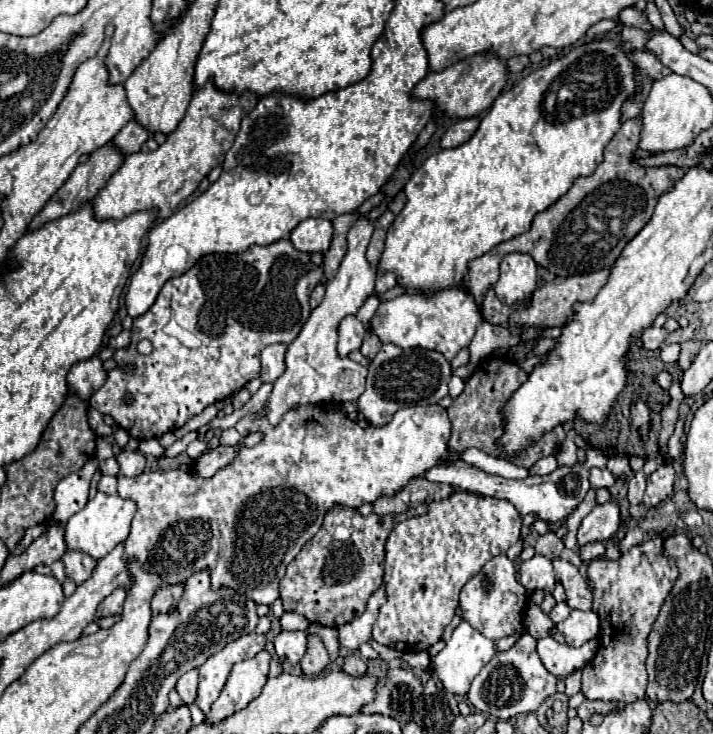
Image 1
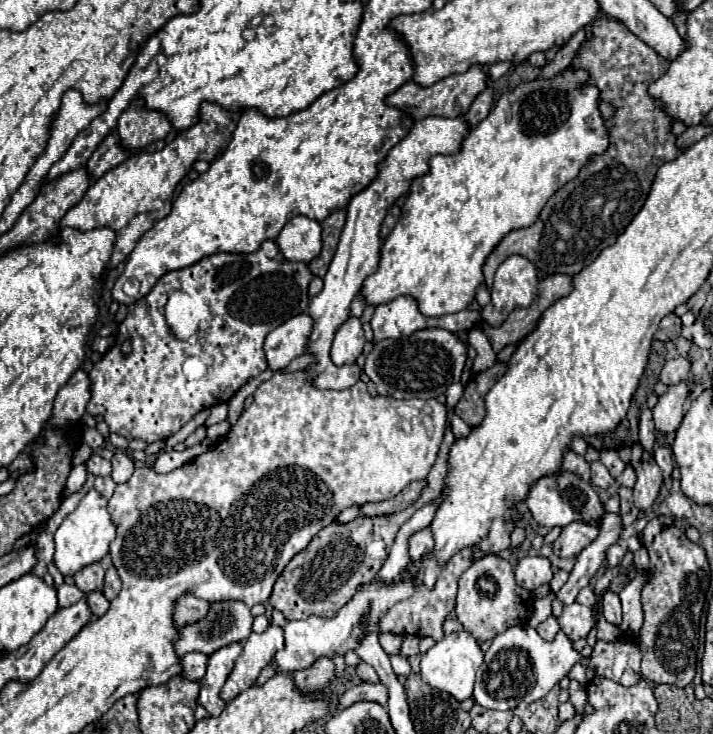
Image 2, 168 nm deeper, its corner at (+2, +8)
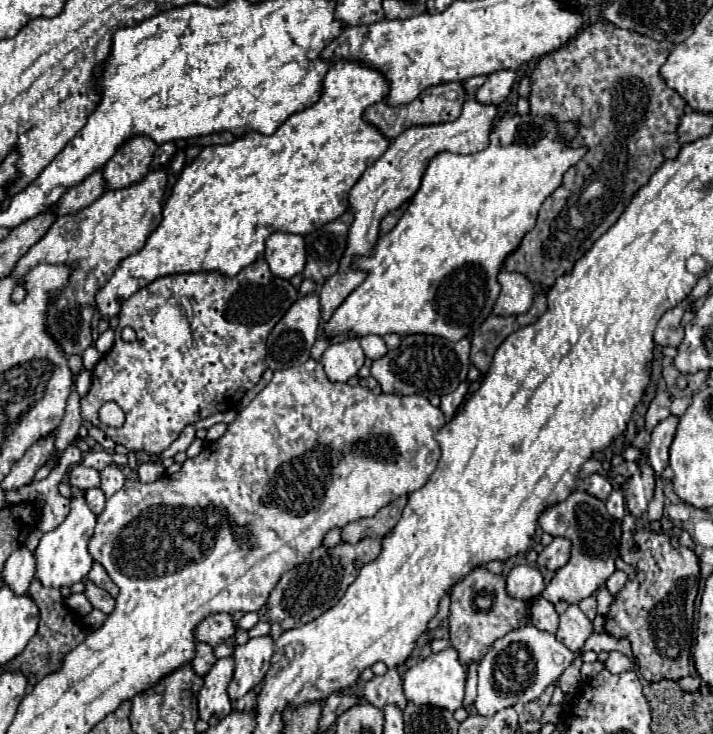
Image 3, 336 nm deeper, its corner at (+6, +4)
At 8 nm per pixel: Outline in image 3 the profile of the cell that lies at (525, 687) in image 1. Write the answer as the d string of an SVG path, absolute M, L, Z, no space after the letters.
M531 623L507 633L479 663L479 695L475 701L477 713L489 717L505 707L513 707L517 701L535 701L549 683L559 679L573 659L575 653L559 643L555 635L539 631Z

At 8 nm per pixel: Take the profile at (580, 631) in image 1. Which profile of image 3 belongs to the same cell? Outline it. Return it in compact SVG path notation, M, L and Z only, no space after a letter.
M569 605L569 609L561 615L557 639L563 645L567 645L571 651L579 651L591 633L593 633L593 623L585 617L579 605Z

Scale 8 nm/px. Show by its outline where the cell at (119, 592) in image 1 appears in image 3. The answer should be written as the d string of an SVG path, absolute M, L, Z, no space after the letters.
M93 563L91 571L87 573L87 579L93 581L97 587L103 587L109 595L119 595L119 587L115 587L115 583L109 579L109 575L103 571L103 565L101 563Z

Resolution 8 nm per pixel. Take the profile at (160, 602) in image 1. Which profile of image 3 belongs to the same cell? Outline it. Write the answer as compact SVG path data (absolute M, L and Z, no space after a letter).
M215 613L197 625L195 637L197 641L205 641L211 647L217 647L219 643L233 637L235 631L237 631L237 625L229 613Z

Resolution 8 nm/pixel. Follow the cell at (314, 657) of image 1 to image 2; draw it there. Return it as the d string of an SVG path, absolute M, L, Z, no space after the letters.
M317 659L311 667L293 673L293 679L301 691L325 689L333 677L335 677L333 659Z

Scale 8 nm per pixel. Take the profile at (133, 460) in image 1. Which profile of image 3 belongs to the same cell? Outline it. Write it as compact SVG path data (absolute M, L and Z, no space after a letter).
M109 465L101 471L101 491L111 497L113 493L117 493L125 483L125 477L121 473L121 469L117 465Z

